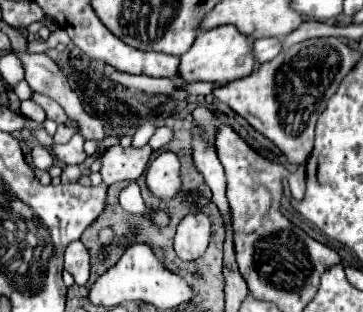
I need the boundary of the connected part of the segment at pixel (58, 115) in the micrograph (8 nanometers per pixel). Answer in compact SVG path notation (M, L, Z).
M32 92L32 100L34 100L36 104L40 104L40 106L44 108L46 116L52 118L52 120L56 120L58 124L64 124L64 122L68 120L68 116L64 114L62 106L60 106L58 102L54 102L52 98L48 98L48 96L44 96L44 94L34 94L34 92Z

